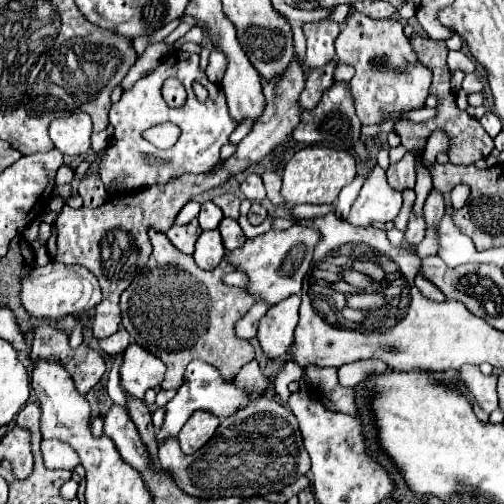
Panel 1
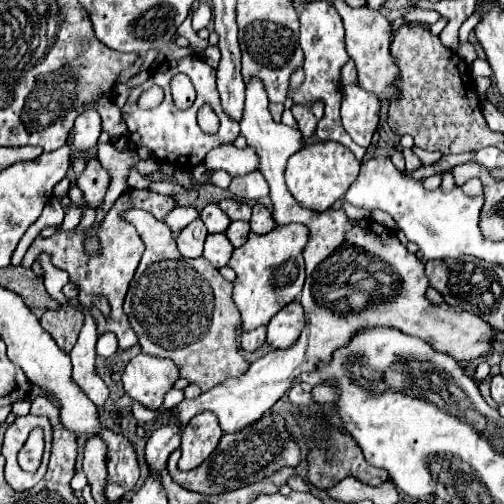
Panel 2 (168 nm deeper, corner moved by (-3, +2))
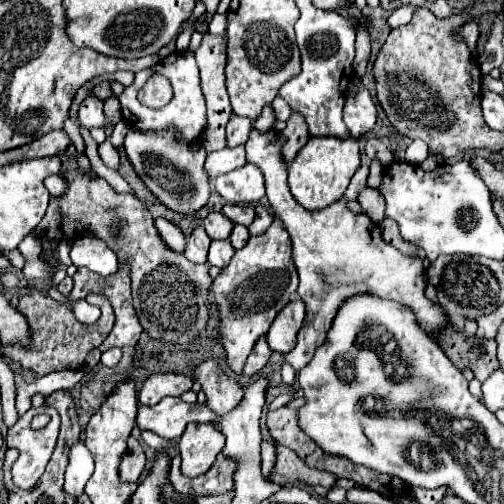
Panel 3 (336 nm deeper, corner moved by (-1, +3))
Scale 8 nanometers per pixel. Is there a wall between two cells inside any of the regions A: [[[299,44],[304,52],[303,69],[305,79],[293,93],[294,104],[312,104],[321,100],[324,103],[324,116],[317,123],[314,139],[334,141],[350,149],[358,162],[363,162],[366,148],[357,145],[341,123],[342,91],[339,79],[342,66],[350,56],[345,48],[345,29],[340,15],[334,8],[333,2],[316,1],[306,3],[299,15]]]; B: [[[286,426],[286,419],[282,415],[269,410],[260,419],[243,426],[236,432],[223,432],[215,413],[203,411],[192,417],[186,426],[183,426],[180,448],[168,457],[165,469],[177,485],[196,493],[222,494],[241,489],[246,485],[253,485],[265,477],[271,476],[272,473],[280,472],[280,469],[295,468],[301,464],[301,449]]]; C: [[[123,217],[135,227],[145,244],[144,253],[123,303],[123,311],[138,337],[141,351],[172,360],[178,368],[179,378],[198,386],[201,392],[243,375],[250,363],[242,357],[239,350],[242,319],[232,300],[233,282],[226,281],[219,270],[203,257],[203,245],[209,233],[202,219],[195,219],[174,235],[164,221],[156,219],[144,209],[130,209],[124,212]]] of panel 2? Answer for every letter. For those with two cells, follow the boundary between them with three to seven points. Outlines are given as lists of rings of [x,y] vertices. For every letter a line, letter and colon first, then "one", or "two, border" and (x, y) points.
A: one
B: two, border (223, 432), (211, 453), (193, 468), (184, 470), (178, 466), (180, 448)
C: two, border (174, 235), (176, 248), (182, 256), (202, 256)

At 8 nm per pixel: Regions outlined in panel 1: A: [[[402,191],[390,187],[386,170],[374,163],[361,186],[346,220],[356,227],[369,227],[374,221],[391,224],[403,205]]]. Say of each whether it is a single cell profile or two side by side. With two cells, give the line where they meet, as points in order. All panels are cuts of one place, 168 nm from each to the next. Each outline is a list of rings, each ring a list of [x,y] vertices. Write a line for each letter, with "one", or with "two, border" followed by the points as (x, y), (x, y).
A: one

